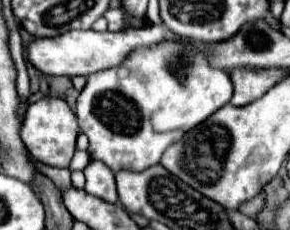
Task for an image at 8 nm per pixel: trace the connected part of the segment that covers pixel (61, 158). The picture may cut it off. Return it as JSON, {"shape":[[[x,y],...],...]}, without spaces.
{"shape":[[[43,97],[37,103],[31,103],[27,107],[23,127],[21,127],[21,139],[23,143],[27,143],[27,149],[37,161],[51,165],[51,167],[67,167],[67,163],[71,161],[75,153],[77,133],[79,133],[77,117],[63,99]]]}

